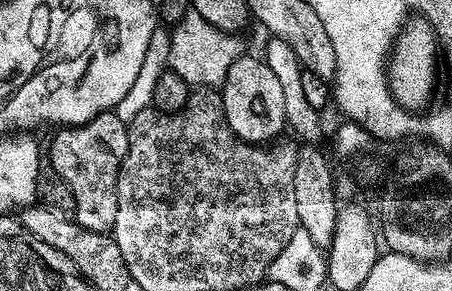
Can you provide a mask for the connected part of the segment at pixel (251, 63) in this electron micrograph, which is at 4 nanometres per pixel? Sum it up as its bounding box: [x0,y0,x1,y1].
[220,56,286,144]

